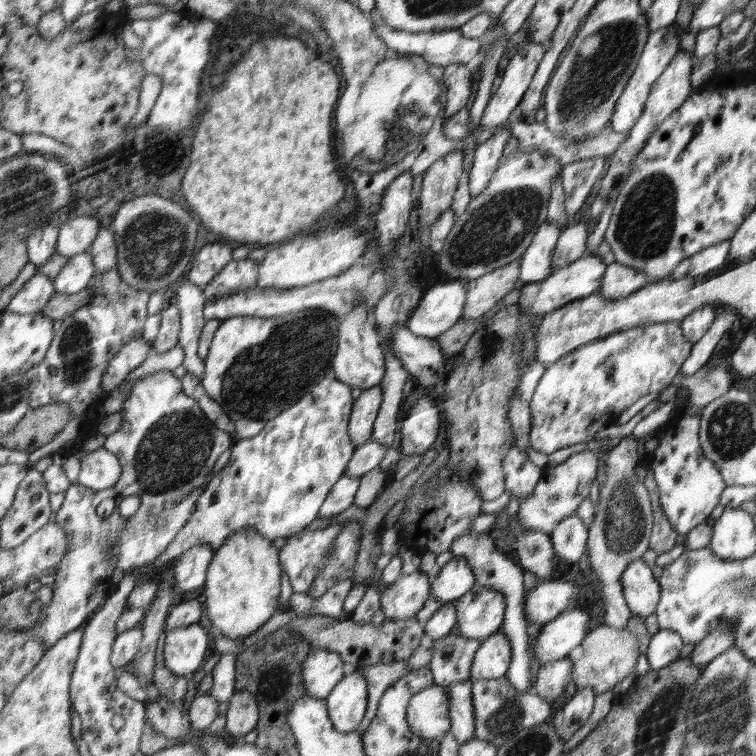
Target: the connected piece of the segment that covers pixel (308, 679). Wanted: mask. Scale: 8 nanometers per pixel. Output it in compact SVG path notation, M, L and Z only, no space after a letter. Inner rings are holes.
M329 649L311 651L303 663L303 683L310 697L325 699L343 679L345 670L343 657Z

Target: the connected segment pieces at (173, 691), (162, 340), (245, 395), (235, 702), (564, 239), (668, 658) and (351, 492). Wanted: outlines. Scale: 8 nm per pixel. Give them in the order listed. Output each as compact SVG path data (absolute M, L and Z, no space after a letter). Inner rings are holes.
M164 632L164 634L162 634L162 640L158 640L158 642L160 642L160 646L158 646L157 652L155 685L159 688L162 696L168 697L173 701L179 701L184 699L184 696L188 694L188 686L190 686L190 680L188 680L186 676L173 673L167 667L165 661L166 638L167 633Z
M173 301L169 307L160 314L162 317L162 324L160 325L160 332L155 340L155 351L160 354L166 354L170 352L172 348L176 348L178 344L181 344L181 308L177 301Z
M308 308L274 318L235 316L223 319L213 336L207 357L203 359L205 373L200 384L232 422L241 418L267 422L296 404L320 379L333 372L332 358L337 353L336 346L339 346L338 319L331 312L318 308Z
M238 690L229 698L228 704L226 732L242 739L248 732L256 729L259 703L250 692Z
M586 220L573 222L565 229L555 246L554 270L569 266L587 252L588 229Z
M660 629L653 634L648 645L647 659L650 669L660 670L679 658L680 650L684 645L682 637L672 630Z
M345 474L331 489L331 494L320 508L319 516L330 520L352 506L360 482L361 480L356 476Z

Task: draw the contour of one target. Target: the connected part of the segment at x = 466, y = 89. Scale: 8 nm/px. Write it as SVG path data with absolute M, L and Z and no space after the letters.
M461 63L450 64L444 67L444 71L445 85L447 86L444 112L446 119L450 119L460 112L460 109L466 106L466 102L470 100L472 80L470 80L471 72Z

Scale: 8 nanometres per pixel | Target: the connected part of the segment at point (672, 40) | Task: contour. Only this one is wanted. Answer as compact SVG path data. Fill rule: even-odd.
M672 27L651 32L651 35L647 38L647 45L644 48L643 55L640 56L639 65L631 76L630 82L627 83L623 95L620 96L615 116L612 116L612 130L614 132L622 133L632 129L632 126L642 114L646 99L652 90L652 85L658 80L662 72L666 70L666 66L678 55L678 50L680 50L678 34L676 34L676 30L672 30Z

